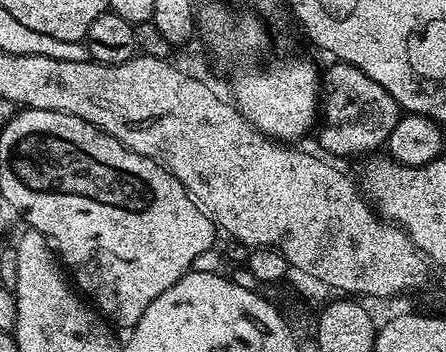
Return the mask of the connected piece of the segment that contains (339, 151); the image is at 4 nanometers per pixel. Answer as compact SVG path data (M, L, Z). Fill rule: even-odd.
M340 61L332 64L322 76L318 126L321 146L328 153L342 158L366 154L378 147L381 149L400 121L402 109L378 82L363 74L362 70Z

